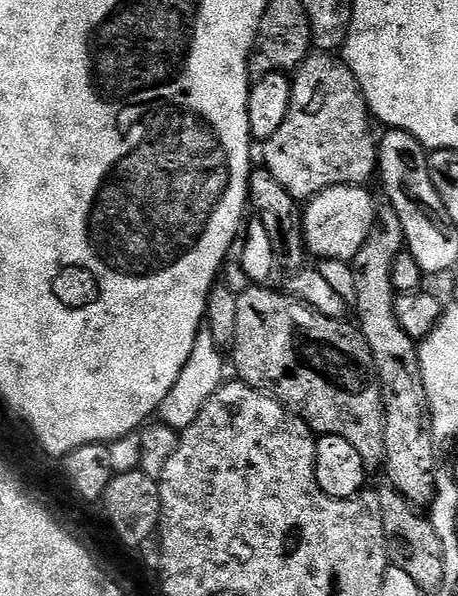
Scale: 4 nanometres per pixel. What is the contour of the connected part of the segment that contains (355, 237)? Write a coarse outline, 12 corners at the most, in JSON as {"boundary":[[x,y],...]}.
{"boundary":[[364,185],[304,203],[310,255],[352,263],[379,217]]}

